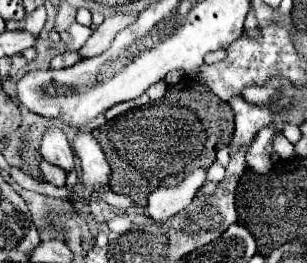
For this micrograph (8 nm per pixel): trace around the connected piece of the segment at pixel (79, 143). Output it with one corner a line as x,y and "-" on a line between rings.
77,129
75,141
73,141
73,151
81,161
83,167
83,177
77,185
71,187
73,197
69,197
69,201
73,201
75,197
81,197
83,191
91,191
91,193
99,193
101,199
105,199
107,203
119,209
128,209
135,205
133,200
128,196
115,195
109,189
109,175
111,175
111,167
97,143
97,139
91,135
89,129

